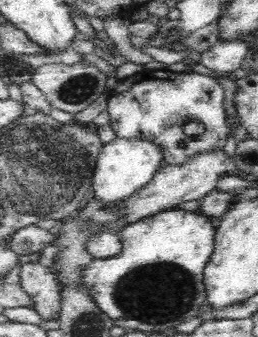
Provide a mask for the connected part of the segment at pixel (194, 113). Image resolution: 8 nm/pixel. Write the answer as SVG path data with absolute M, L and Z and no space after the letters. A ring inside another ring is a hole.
M180 67L169 68L173 79L145 77L129 85L129 89L112 92L108 97L110 124L117 137L145 136L157 140L165 148L163 163L182 162L197 150L206 150L225 145L228 132L227 111L225 111L225 89L213 77L199 73L185 72ZM197 123L203 127L201 135L187 135L185 127Z

